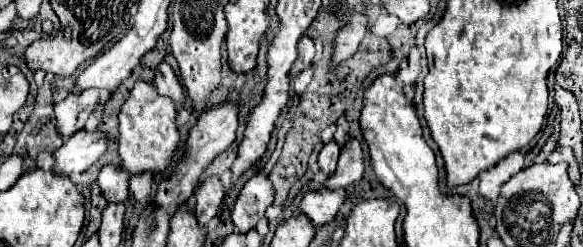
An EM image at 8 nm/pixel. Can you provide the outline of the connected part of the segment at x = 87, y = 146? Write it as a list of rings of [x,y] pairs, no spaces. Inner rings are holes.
[[[79,130],[71,138],[67,138],[61,148],[55,150],[53,172],[63,176],[81,174],[105,154],[107,146],[109,146],[109,138],[105,132]]]

